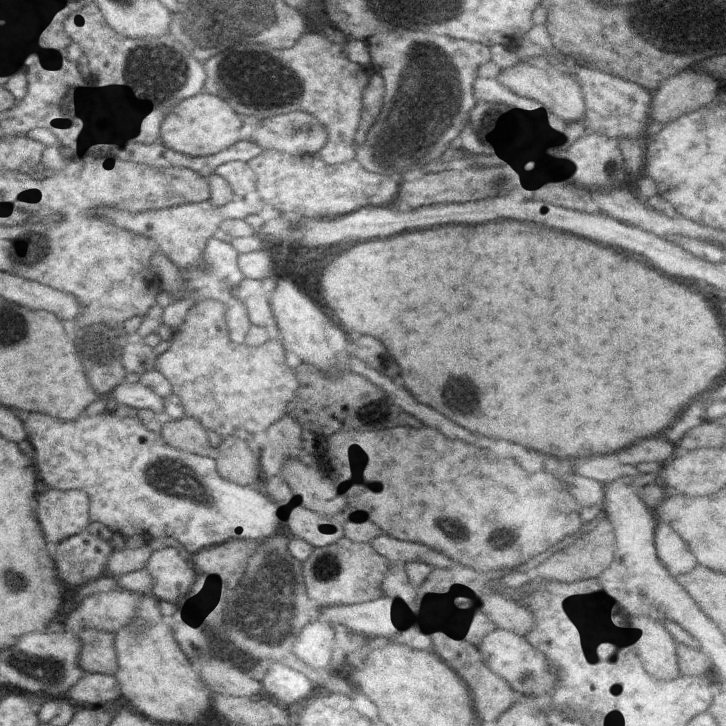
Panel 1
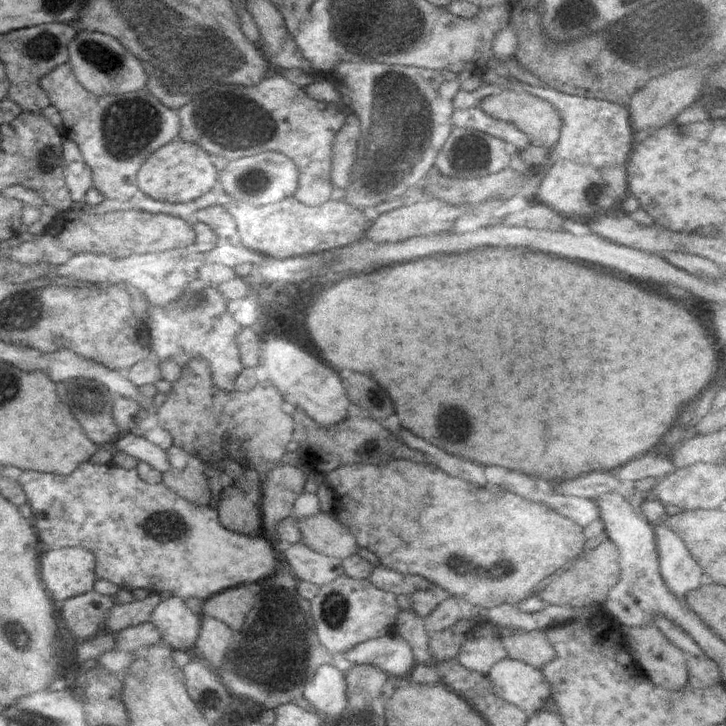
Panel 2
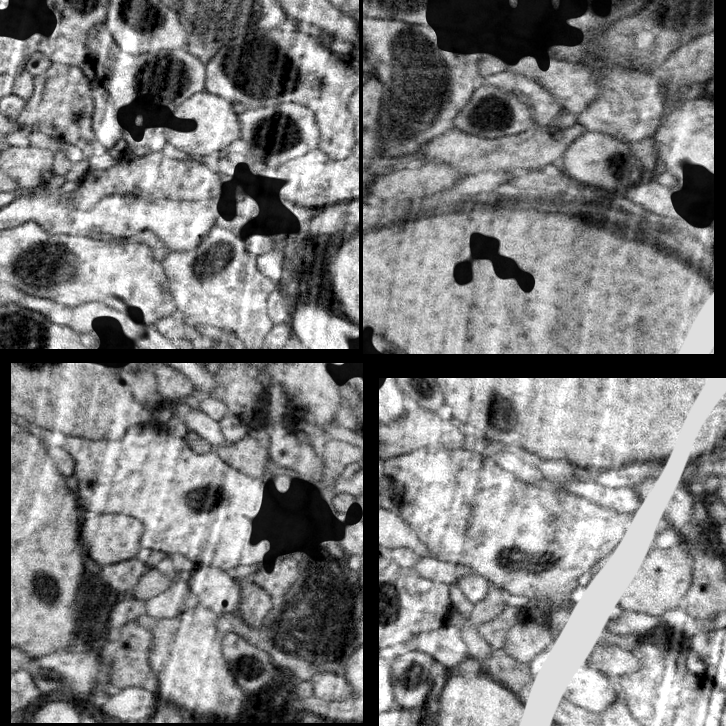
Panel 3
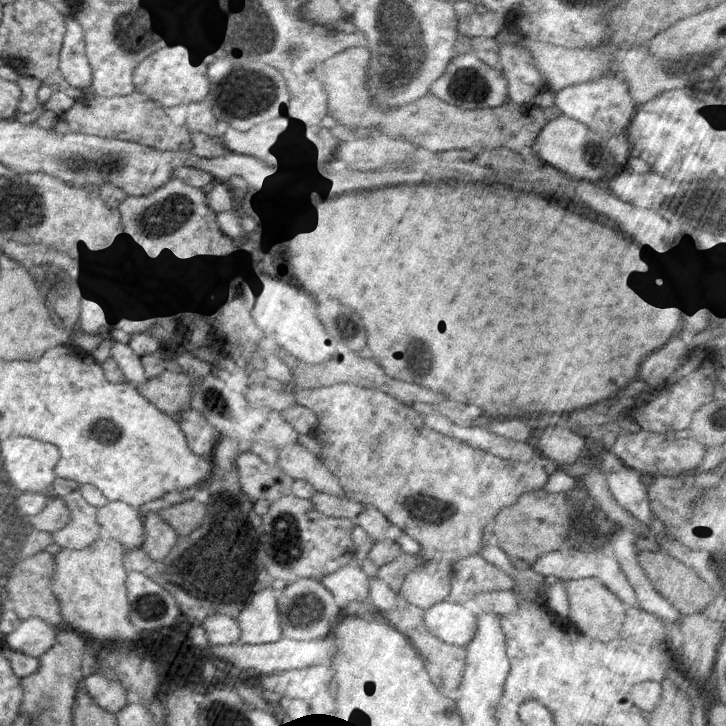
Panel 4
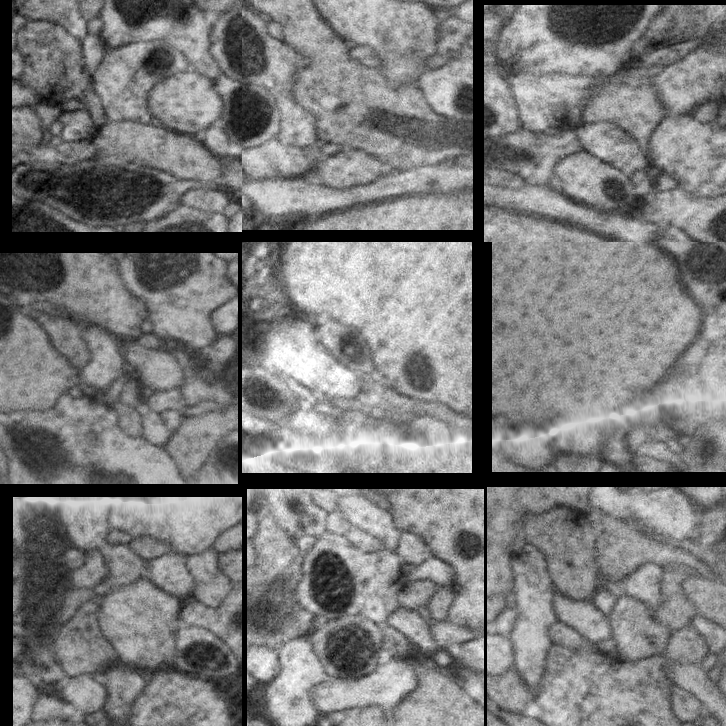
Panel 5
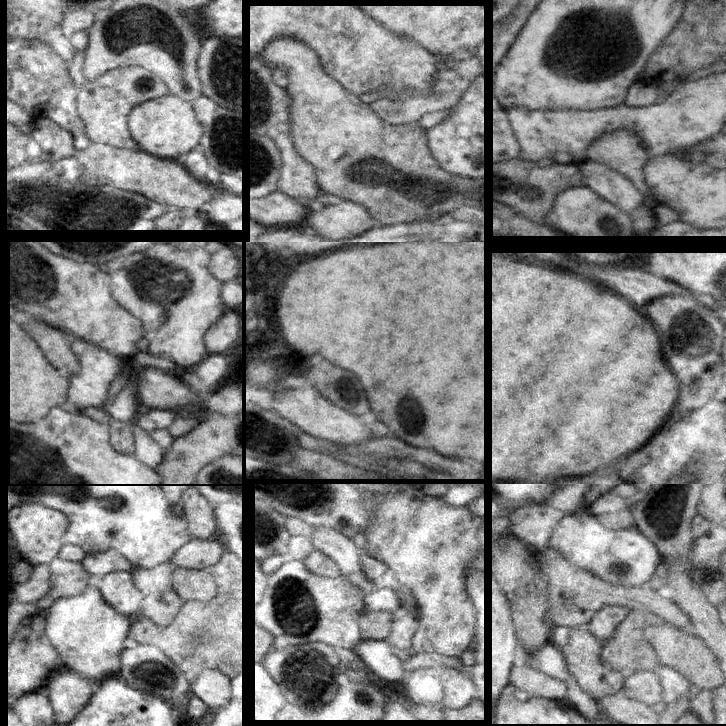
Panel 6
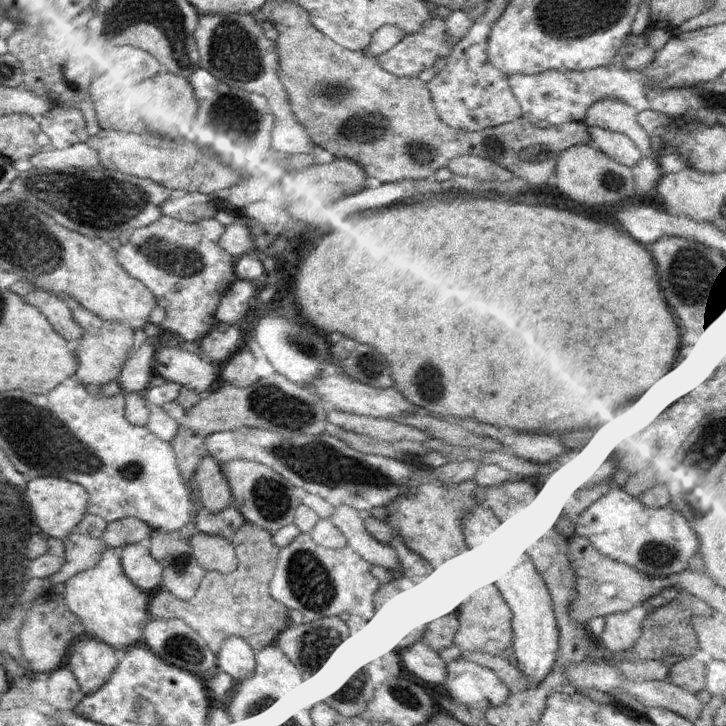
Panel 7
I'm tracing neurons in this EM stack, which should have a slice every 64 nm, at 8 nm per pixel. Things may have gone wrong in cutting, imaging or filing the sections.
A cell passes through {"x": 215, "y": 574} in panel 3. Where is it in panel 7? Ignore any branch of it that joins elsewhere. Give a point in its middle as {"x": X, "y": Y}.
{"x": 137, "y": 563}

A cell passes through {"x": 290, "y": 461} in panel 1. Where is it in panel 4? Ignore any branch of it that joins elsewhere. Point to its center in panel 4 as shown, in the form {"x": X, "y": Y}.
{"x": 298, "y": 463}

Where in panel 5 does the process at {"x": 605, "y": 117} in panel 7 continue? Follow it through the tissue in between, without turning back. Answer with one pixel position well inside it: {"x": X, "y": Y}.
{"x": 628, "y": 98}

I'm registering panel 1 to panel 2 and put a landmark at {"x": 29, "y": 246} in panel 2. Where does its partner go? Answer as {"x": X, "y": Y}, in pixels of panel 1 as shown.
{"x": 46, "y": 187}

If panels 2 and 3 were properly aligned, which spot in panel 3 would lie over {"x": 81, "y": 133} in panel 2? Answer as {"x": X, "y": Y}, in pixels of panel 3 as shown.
{"x": 115, "y": 87}

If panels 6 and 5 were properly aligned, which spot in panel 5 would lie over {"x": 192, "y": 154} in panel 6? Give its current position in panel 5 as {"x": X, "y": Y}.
{"x": 209, "y": 127}

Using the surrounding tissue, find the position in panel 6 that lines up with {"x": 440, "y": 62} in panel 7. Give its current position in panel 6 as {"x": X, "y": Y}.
{"x": 439, "y": 108}

